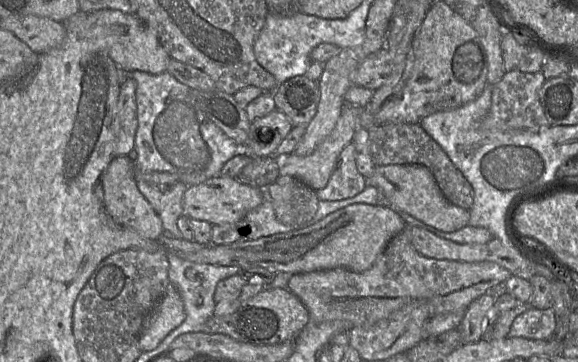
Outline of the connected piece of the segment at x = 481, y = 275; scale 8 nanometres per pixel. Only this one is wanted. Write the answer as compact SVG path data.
M410 231L395 235L373 265L358 273L334 268L294 274L289 290L307 307L315 323L345 320L352 326L370 327L415 299L430 302L431 316L466 311L468 306L488 290L504 284L511 273L491 261L463 262L428 258L419 254L410 240Z

